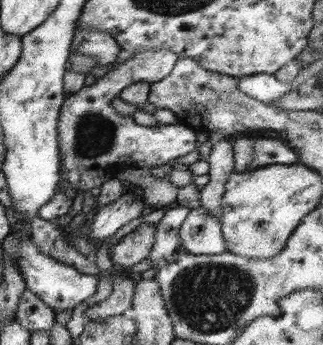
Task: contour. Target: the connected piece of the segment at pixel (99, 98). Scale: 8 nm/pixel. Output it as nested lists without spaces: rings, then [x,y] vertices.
[[[148,49],[140,53],[134,54],[124,63],[116,63],[112,71],[108,71],[102,78],[98,78],[94,85],[84,86],[69,98],[66,98],[57,123],[58,142],[60,149],[60,172],[62,178],[66,176],[68,182],[72,184],[70,193],[62,193],[60,189],[56,191],[55,199],[52,199],[47,205],[40,209],[39,217],[42,220],[55,221],[62,215],[66,215],[70,211],[72,200],[78,192],[78,180],[82,176],[82,172],[88,170],[103,169],[107,172],[120,172],[129,167],[146,167],[155,168],[160,165],[166,165],[170,161],[176,161],[178,157],[186,156],[196,148],[197,131],[188,127],[188,125],[175,124],[158,124],[156,127],[144,127],[134,121],[132,116],[123,116],[117,113],[112,105],[112,100],[120,94],[122,89],[133,85],[134,83],[147,82],[149,85],[157,83],[158,80],[164,80],[173,71],[174,65],[178,61],[178,55],[171,49]]]

